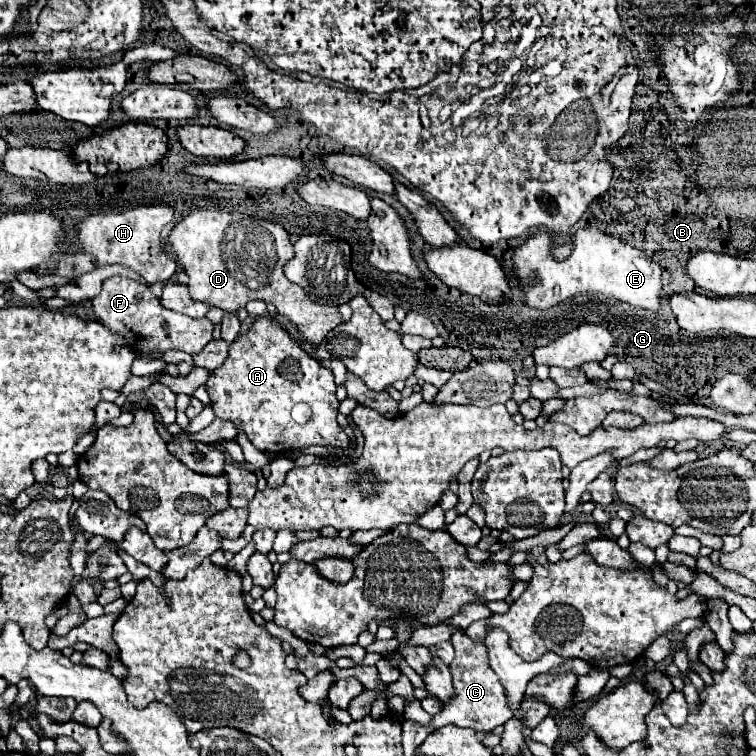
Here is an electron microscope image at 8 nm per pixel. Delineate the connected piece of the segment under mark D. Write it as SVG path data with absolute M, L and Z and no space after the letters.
M199 210L183 218L167 242L189 276L193 300L205 300L229 314L235 314L249 300L271 302L279 314L297 324L299 334L311 344L321 344L343 322L339 306L315 304L301 286L285 280L283 266L293 258L291 234L271 220L241 212Z

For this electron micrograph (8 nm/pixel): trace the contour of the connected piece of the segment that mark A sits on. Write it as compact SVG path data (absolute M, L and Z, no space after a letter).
M267 316L257 318L253 328L231 344L225 364L211 372L205 388L211 396L211 408L215 412L215 418L233 422L233 426L237 430L243 430L249 442L261 452L269 452L273 456L287 456L293 450L315 444L335 448L349 446L347 434L335 420L339 400L335 398L333 372L323 368L315 358L311 358L295 340L291 340L291 336L281 324Z

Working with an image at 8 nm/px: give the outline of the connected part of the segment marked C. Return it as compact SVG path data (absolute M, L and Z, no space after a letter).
M457 630L451 636L451 644L455 648L455 660L453 664L449 664L451 668L451 676L453 676L453 698L445 704L443 712L433 716L431 722L427 726L421 726L417 722L403 722L403 744L405 744L405 754L413 754L417 746L421 746L427 738L427 734L447 726L447 724L455 724L455 726L465 726L465 728L473 728L473 730L493 730L501 724L505 724L507 720L513 718L513 714L509 712L507 704L505 704L505 690L501 688L501 682L497 680L497 674L489 668L489 658L487 658L487 648L483 642L475 642L471 640L465 630Z

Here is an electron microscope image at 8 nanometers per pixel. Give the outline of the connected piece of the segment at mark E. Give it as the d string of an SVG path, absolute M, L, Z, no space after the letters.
M581 228L573 236L573 254L569 260L555 262L551 255L551 235L543 230L531 234L525 244L513 252L513 276L521 288L523 302L531 308L551 308L577 292L603 292L621 302L657 310L661 292L661 268L649 260L641 250L629 246L625 240L609 236L597 228Z

